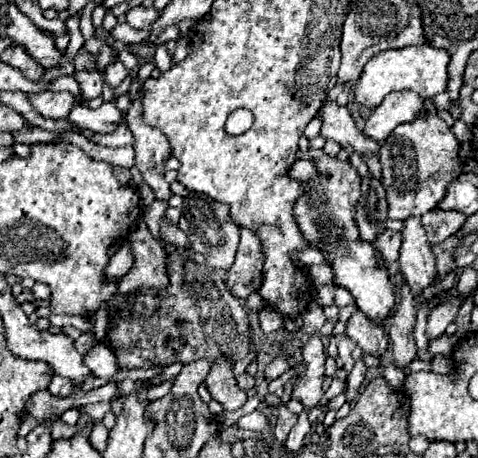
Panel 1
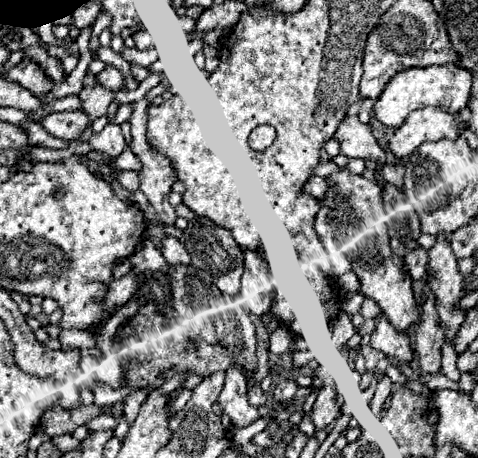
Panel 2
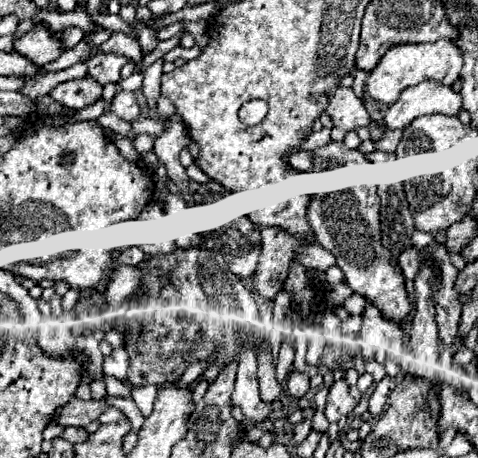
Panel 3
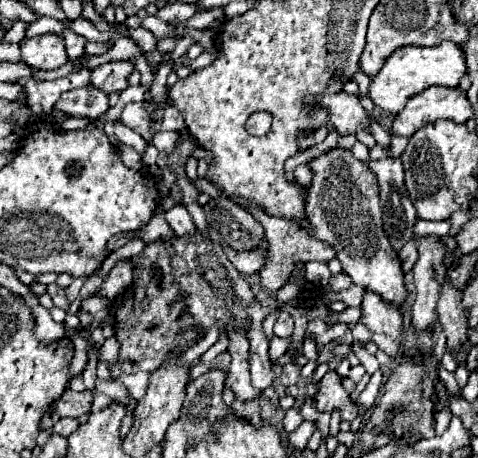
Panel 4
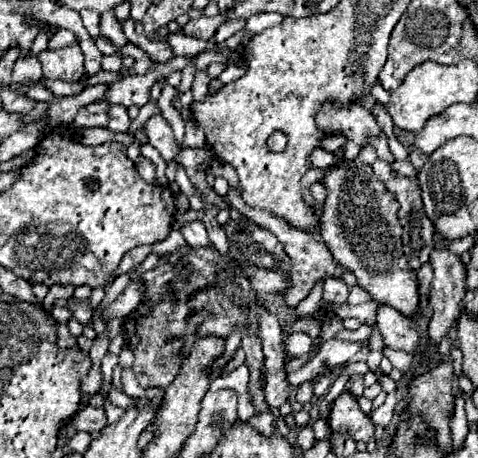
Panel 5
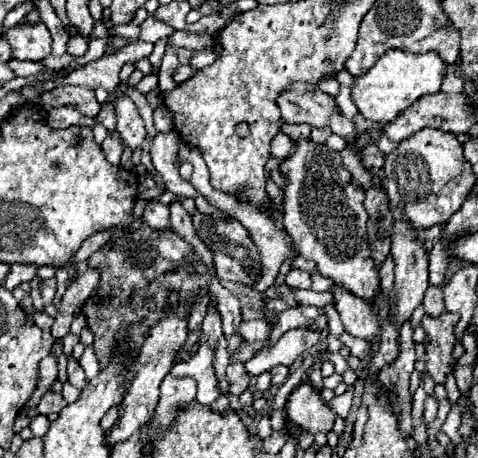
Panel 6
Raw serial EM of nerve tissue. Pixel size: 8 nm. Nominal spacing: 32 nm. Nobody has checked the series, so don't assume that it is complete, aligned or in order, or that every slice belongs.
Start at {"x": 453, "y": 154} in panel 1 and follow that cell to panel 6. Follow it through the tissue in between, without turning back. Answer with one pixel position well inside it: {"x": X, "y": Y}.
{"x": 427, "y": 177}

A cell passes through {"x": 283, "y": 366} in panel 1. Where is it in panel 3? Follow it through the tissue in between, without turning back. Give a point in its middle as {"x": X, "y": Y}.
{"x": 299, "y": 384}

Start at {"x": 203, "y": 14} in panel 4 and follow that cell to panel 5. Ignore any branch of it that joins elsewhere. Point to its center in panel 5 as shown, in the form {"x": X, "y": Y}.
{"x": 226, "y": 29}

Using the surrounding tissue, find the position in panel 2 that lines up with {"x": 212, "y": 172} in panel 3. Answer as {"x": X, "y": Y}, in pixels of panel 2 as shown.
{"x": 201, "y": 211}

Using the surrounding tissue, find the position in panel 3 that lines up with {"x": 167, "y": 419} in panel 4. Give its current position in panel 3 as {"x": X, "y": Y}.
{"x": 175, "y": 435}

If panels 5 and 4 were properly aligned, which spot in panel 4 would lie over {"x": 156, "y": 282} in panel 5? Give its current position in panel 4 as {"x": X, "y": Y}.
{"x": 139, "y": 268}

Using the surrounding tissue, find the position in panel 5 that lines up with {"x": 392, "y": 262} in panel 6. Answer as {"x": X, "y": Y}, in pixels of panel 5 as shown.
{"x": 429, "y": 272}

